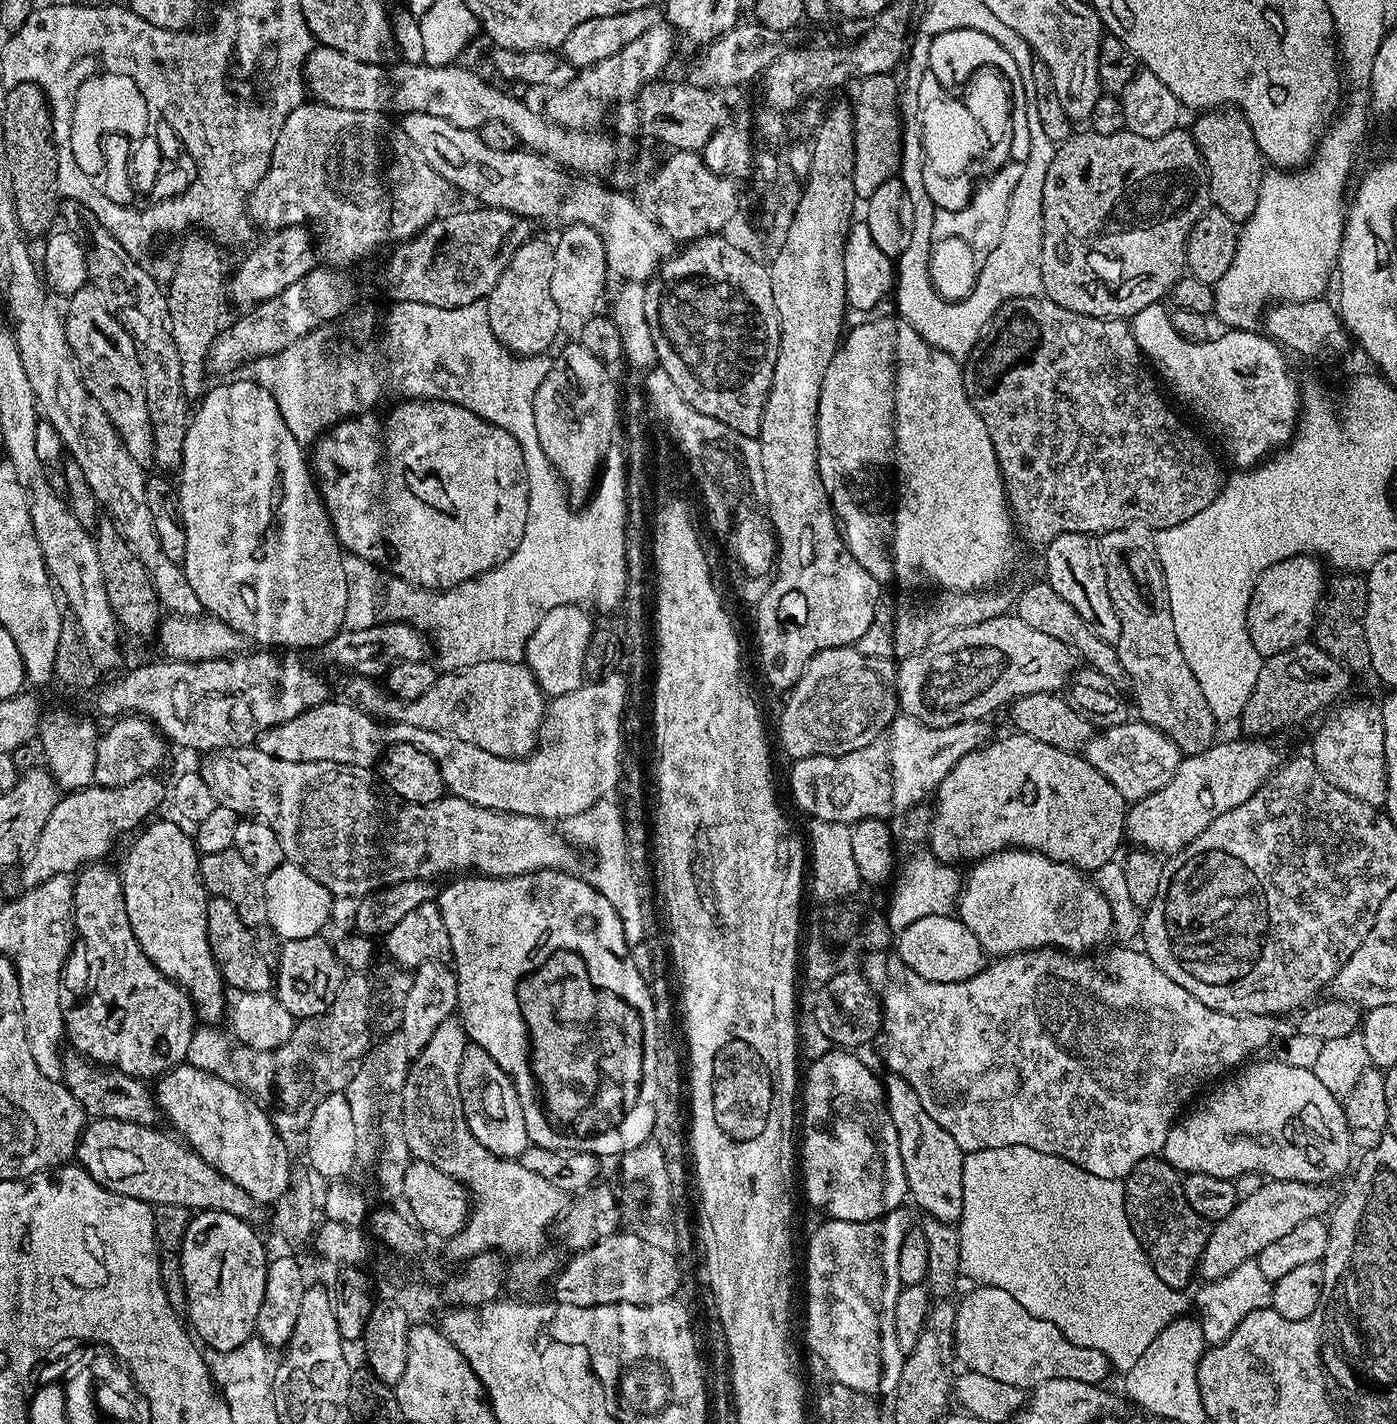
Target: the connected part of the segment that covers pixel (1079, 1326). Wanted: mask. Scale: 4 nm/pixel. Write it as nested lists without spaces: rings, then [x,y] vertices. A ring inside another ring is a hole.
[[[1002,1146],[1001,1148],[987,1148],[977,1152],[969,1152],[964,1158],[964,1169],[962,1170],[962,1214],[958,1221],[958,1231],[960,1234],[960,1272],[968,1275],[970,1279],[976,1280],[977,1285],[989,1288],[1001,1288],[1010,1294],[1010,1298],[1016,1299],[1021,1306],[1026,1306],[1030,1314],[1042,1318],[1046,1322],[1054,1322],[1074,1346],[1082,1346],[1090,1350],[1098,1350],[1108,1356],[1109,1365],[1118,1370],[1117,1373],[1129,1372],[1146,1354],[1146,1346],[1154,1342],[1154,1338],[1172,1320],[1177,1320],[1179,1316],[1185,1315],[1190,1308],[1188,1300],[1183,1291],[1172,1289],[1162,1282],[1161,1278],[1154,1272],[1154,1267],[1150,1264],[1147,1254],[1138,1238],[1135,1237],[1134,1230],[1131,1229],[1127,1220],[1126,1206],[1124,1205],[1124,1186],[1119,1180],[1110,1178],[1098,1178],[1098,1174],[1090,1174],[1085,1168],[1079,1168],[1076,1164],[1071,1164],[1066,1158],[1046,1154],[1038,1150],[1030,1150],[1030,1146]]]

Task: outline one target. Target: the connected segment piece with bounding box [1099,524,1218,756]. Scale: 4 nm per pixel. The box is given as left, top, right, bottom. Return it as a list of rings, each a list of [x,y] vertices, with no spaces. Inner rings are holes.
[[[1127,524],[1103,533],[1099,541],[1102,562],[1106,566],[1106,590],[1120,619],[1120,637],[1115,642],[1116,653],[1124,667],[1127,683],[1132,683],[1131,699],[1134,701],[1135,711],[1136,708],[1140,711],[1139,719],[1143,723],[1152,724],[1162,730],[1162,734],[1166,734],[1166,738],[1170,738],[1170,742],[1174,742],[1174,746],[1178,746],[1184,756],[1204,752],[1217,739],[1218,721],[1214,714],[1210,714],[1206,694],[1202,694],[1202,686],[1198,686],[1198,678],[1194,678],[1194,670],[1190,670],[1178,646],[1178,634],[1174,634],[1174,618],[1170,614],[1170,594],[1156,553],[1153,529],[1146,524]]]

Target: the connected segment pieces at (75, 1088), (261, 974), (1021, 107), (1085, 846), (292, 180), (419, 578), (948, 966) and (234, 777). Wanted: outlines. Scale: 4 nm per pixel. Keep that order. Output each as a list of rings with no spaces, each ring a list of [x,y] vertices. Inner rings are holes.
[[[79,1054],[64,1056],[64,1087],[80,1103],[82,1110],[95,1119],[121,1119],[123,1122],[137,1123],[138,1126],[153,1127],[158,1120],[156,1098],[151,1087],[143,1079],[128,1076],[115,1069],[97,1066]]]
[[[217,896],[209,899],[206,910],[206,934],[210,942],[212,957],[220,971],[220,977],[229,989],[237,988],[235,990],[237,993],[250,996],[273,991],[273,965],[260,953],[260,948],[252,937],[255,936],[253,929],[248,928],[246,922],[242,922],[242,918],[238,918],[238,910],[234,910],[230,902]]]
[[[959,28],[958,30],[944,31],[940,35],[936,35],[932,39],[930,50],[928,51],[928,67],[929,75],[944,88],[954,88],[962,86],[967,79],[971,77],[977,65],[989,63],[997,65],[1004,69],[1005,75],[1009,77],[1011,85],[1013,85],[1013,93],[1016,97],[1016,112],[1015,112],[1015,131],[1013,134],[1013,142],[1011,142],[1009,157],[1015,161],[1024,163],[1028,160],[1030,154],[1030,126],[1028,109],[1030,101],[1025,96],[1024,80],[1018,72],[1017,62],[1010,54],[995,42],[990,35],[981,32],[980,30],[966,30]]]
[[[1011,734],[1012,736],[1004,736],[1001,740],[993,739],[991,742],[984,745],[983,748],[975,748],[970,754],[966,754],[963,756],[955,766],[950,770],[950,774],[946,774],[946,778],[942,778],[942,782],[936,786],[936,791],[934,793],[934,799],[936,799],[936,812],[934,808],[934,815],[930,820],[930,827],[928,830],[928,838],[927,843],[930,845],[932,849],[932,853],[935,854],[938,859],[941,860],[943,864],[951,864],[953,866],[960,866],[960,863],[963,860],[968,860],[967,862],[975,862],[977,860],[983,860],[984,857],[989,856],[990,854],[994,854],[995,852],[1002,852],[1011,847],[1013,848],[1027,848],[1029,852],[1040,852],[1046,858],[1050,858],[1051,860],[1057,860],[1058,862],[1062,862],[1063,864],[1071,864],[1074,868],[1079,868],[1083,870],[1085,873],[1092,874],[1095,873],[1096,869],[1101,868],[1102,866],[1106,866],[1107,864],[1113,863],[1117,859],[1116,851],[1120,848],[1120,843],[1125,843],[1126,833],[1124,830],[1124,818],[1126,815],[1126,801],[1122,794],[1118,794],[1118,790],[1115,786],[1108,781],[1102,774],[1098,774],[1098,770],[1094,770],[1094,766],[1090,766],[1090,762],[1085,760],[1083,755],[1077,754],[1076,752],[1063,752],[1062,750],[1058,750],[1054,746],[1046,746],[1046,742],[1038,742],[1038,738],[1030,738],[1029,736],[1025,736],[1023,734]]]
[[[305,102],[297,106],[288,117],[276,129],[276,141],[274,142],[274,150],[270,158],[270,164],[266,170],[266,174],[253,186],[252,191],[248,195],[247,213],[252,224],[257,229],[275,230],[278,228],[289,228],[295,224],[307,225],[308,220],[320,224],[320,228],[324,231],[324,248],[328,251],[329,261],[339,262],[341,265],[352,264],[355,260],[360,260],[363,256],[368,256],[371,252],[376,252],[379,248],[387,249],[389,246],[395,246],[403,241],[412,239],[430,223],[441,215],[440,207],[444,204],[444,199],[450,193],[450,186],[433,170],[426,162],[426,158],[422,158],[422,154],[418,154],[418,150],[414,146],[414,142],[410,142],[410,138],[406,138],[406,134],[401,130],[399,123],[391,124],[387,115],[378,112],[363,112],[362,110],[338,110],[329,104],[319,102]]]
[[[408,398],[397,408],[392,408],[388,412],[388,417],[381,422],[376,416],[368,416],[372,414],[356,414],[351,418],[345,418],[332,425],[323,434],[316,437],[310,448],[310,467],[314,473],[314,479],[320,490],[320,499],[324,502],[324,509],[328,512],[328,517],[332,520],[332,529],[336,531],[336,539],[339,540],[341,549],[345,553],[362,558],[366,562],[376,565],[378,568],[383,568],[385,572],[392,573],[393,576],[401,576],[406,582],[416,585],[417,588],[430,588],[433,590],[443,590],[445,588],[453,588],[467,580],[473,580],[474,577],[480,576],[483,572],[488,572],[490,569],[501,564],[512,551],[518,546],[518,542],[522,542],[522,534],[526,530],[526,510],[528,509],[528,467],[524,461],[522,454],[522,446],[514,438],[514,434],[510,434],[506,430],[502,430],[498,426],[494,426],[490,422],[486,422],[480,417],[479,411],[473,410],[471,407],[464,404],[451,404],[448,400],[421,400],[419,398]]]
[[[945,914],[918,918],[918,922],[910,922],[905,928],[899,929],[897,936],[900,937],[897,938],[896,945],[894,945],[896,955],[902,958],[902,962],[906,962],[906,966],[910,966],[910,970],[914,970],[914,974],[918,974],[930,982],[962,982],[974,978],[986,967],[984,947],[978,942],[978,938],[974,938],[972,931],[955,915]]]
[[[258,746],[221,750],[209,755],[205,760],[208,761],[205,762],[204,768],[202,767],[202,775],[206,786],[210,786],[210,794],[214,794],[217,805],[234,810],[236,815],[241,818],[260,820],[266,826],[270,826],[270,830],[274,830],[274,834],[278,834],[278,838],[282,842],[285,861],[306,870],[306,874],[310,874],[310,878],[314,878],[319,884],[326,886],[326,890],[332,893],[333,897],[355,896],[359,898],[403,880],[432,880],[439,872],[448,872],[451,868],[471,869],[473,873],[482,876],[521,876],[527,872],[541,872],[547,868],[575,869],[577,849],[569,844],[557,829],[556,832],[552,829],[555,827],[539,820],[537,816],[513,816],[511,812],[495,812],[492,808],[471,804],[451,794],[441,796],[434,804],[415,804],[409,800],[403,800],[398,794],[389,792],[383,783],[378,782],[377,773],[367,768],[338,762],[282,762],[282,758],[274,758],[261,751]]]

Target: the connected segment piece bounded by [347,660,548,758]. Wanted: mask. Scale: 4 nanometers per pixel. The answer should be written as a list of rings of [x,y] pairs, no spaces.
[[[491,660],[478,662],[469,668],[448,670],[437,675],[434,686],[422,694],[422,698],[413,700],[397,700],[385,690],[375,679],[352,678],[348,684],[347,699],[368,715],[381,722],[395,722],[406,726],[422,726],[426,730],[441,732],[447,736],[458,738],[462,742],[470,742],[482,750],[495,756],[514,756],[523,758],[533,751],[539,739],[540,727],[547,711],[547,701],[536,675],[527,663],[515,660]]]

